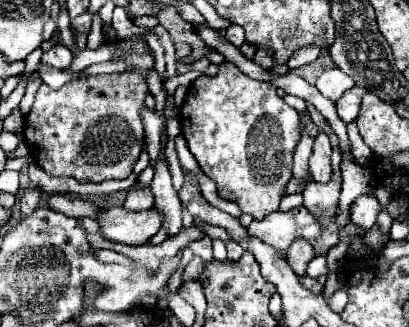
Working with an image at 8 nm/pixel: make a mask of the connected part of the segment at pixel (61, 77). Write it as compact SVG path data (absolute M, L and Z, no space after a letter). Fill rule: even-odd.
M39 66L39 74L41 74L41 80L49 86L49 88L53 88L53 90L57 90L59 86L63 86L65 82L69 82L69 80L73 80L73 78L77 78L77 74L69 74L69 72L61 72L61 70L57 70L57 68L51 68L51 66Z

